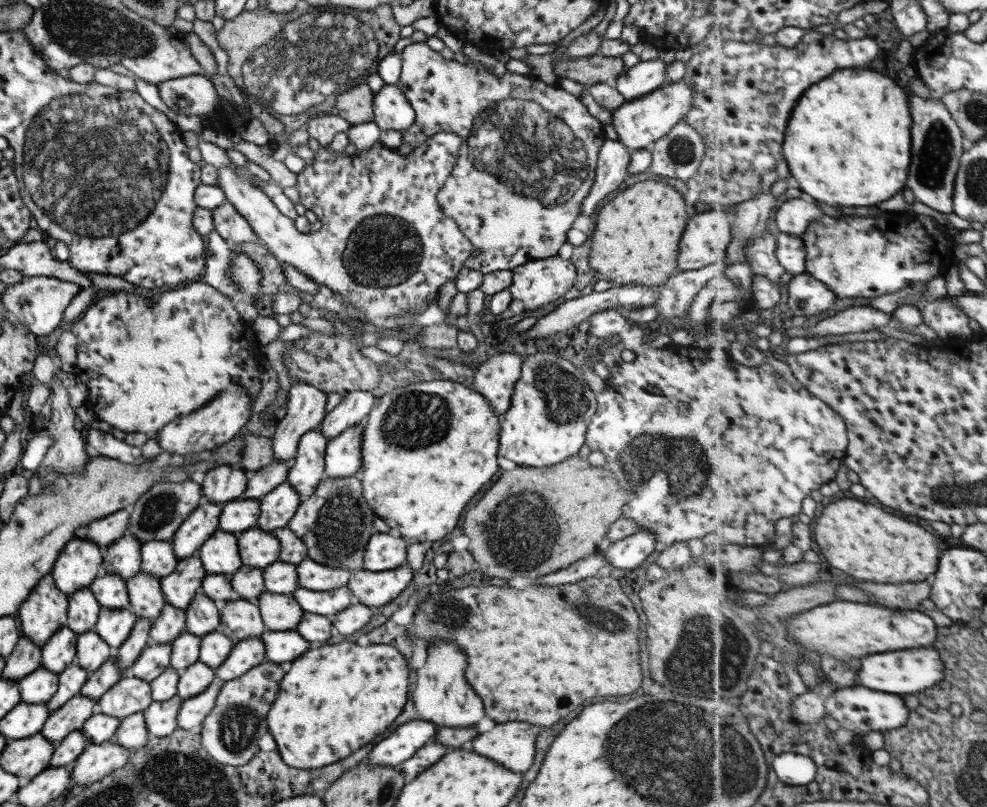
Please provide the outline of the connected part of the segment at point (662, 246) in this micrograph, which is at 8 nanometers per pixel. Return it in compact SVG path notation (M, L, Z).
M651 180L637 182L619 192L611 202L601 206L595 218L595 228L588 237L588 265L613 286L662 286L677 270L677 244L687 220L683 198L690 200L675 188Z

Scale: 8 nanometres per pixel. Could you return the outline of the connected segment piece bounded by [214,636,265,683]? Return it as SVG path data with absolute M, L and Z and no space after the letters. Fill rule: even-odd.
M260 636L237 642L237 644L232 646L227 658L214 669L215 678L219 678L225 683L228 680L237 678L237 676L241 676L241 674L245 674L253 666L265 661L264 652Z

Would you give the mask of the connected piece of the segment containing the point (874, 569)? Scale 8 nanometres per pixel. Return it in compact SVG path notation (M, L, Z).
M844 497L827 505L823 514L816 518L814 527L814 540L820 548L820 552L828 562L835 568L841 568L843 572L859 578L859 580L869 580L869 582L919 582L927 580L929 574L937 572L939 566L939 540L935 534L925 530L923 526L917 526L909 520L903 520L899 516L893 516L873 504L859 502L862 499Z

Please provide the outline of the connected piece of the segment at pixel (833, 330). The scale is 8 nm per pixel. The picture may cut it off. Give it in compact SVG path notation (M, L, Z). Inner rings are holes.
M859 305L812 323L808 326L808 335L818 337L827 334L855 334L855 332L871 332L885 326L891 326L889 313L881 312L870 305Z

